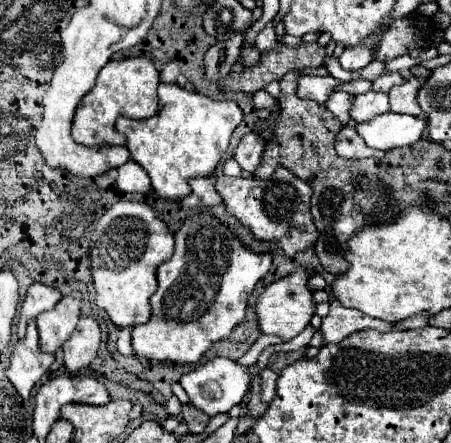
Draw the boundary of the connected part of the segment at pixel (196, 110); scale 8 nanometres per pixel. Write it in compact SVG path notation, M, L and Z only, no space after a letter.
M160 84L157 92L160 108L158 108L156 116L152 116L148 120L120 118L120 120L116 120L116 130L126 134L126 138L128 138L126 146L130 150L130 158L148 172L148 176L152 180L152 188L158 192L158 196L162 196L166 200L180 200L190 194L188 178L210 176L216 170L218 162L222 160L222 156L228 148L228 140L230 140L234 128L242 120L242 110L232 100L216 102L204 94L188 92L186 88L182 88L178 84Z

